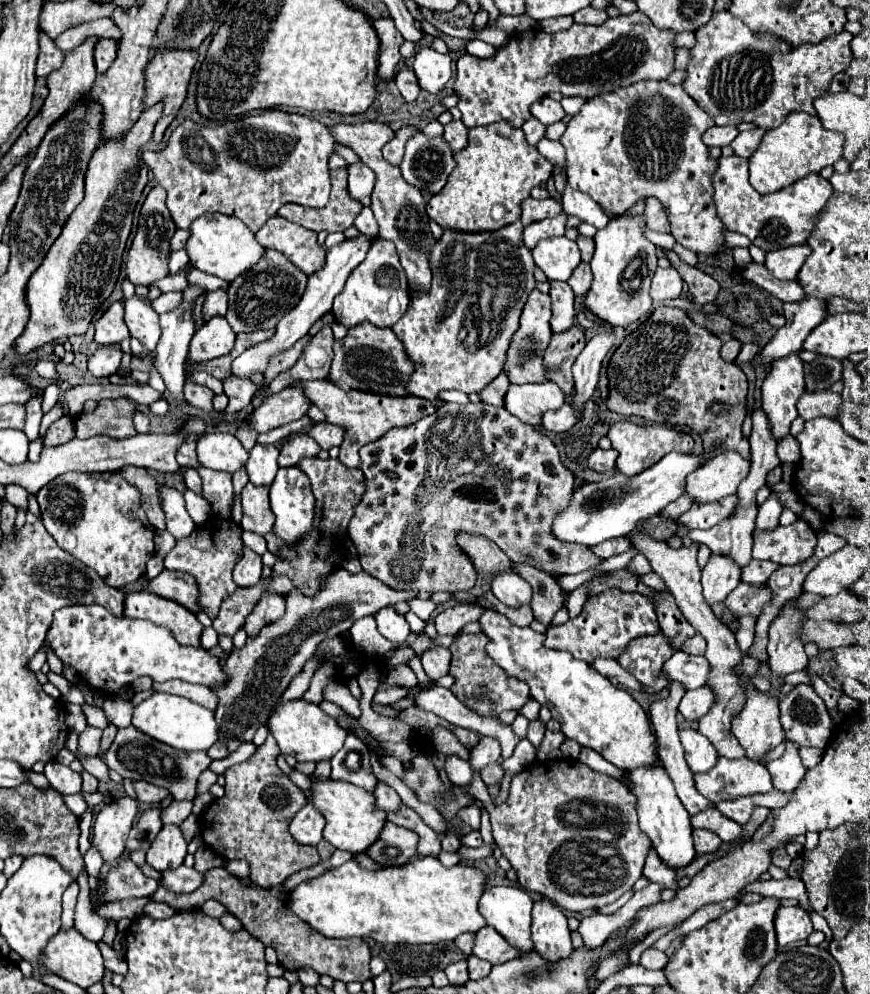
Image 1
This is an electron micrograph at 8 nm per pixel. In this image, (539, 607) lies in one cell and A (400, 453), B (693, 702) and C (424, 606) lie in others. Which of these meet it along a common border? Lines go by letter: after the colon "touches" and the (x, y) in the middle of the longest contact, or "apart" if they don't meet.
A: touches (535, 567)
B: apart
C: apart

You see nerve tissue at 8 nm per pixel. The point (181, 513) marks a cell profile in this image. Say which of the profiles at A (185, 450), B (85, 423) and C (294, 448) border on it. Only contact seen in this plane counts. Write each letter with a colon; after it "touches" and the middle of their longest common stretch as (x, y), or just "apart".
A: apart
B: apart
C: apart

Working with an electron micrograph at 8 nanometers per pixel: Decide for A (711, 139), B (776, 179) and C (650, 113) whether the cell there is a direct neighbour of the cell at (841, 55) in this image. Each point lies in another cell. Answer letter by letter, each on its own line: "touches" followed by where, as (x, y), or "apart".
A: touches (725, 124)
B: touches (792, 113)
C: touches (699, 105)

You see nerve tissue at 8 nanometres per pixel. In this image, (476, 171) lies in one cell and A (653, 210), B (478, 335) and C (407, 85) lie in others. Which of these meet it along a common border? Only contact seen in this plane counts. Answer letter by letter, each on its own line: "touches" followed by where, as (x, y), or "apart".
A: apart
B: touches (481, 231)
C: apart

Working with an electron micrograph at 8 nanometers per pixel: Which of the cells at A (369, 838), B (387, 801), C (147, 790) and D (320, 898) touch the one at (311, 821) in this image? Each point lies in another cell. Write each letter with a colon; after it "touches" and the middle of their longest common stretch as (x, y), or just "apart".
A: touches (321, 815)
B: apart
C: apart
D: apart

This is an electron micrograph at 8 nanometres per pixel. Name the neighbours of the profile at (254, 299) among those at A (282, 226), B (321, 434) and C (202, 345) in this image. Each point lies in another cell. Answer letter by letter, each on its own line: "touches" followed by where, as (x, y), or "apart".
A: touches (288, 260)
B: apart
C: touches (230, 325)

